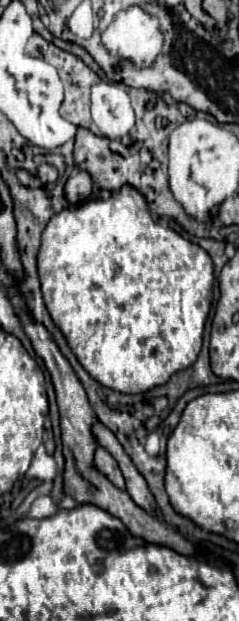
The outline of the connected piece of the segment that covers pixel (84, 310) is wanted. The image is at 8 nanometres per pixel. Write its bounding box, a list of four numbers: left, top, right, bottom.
[39,185,213,393]

